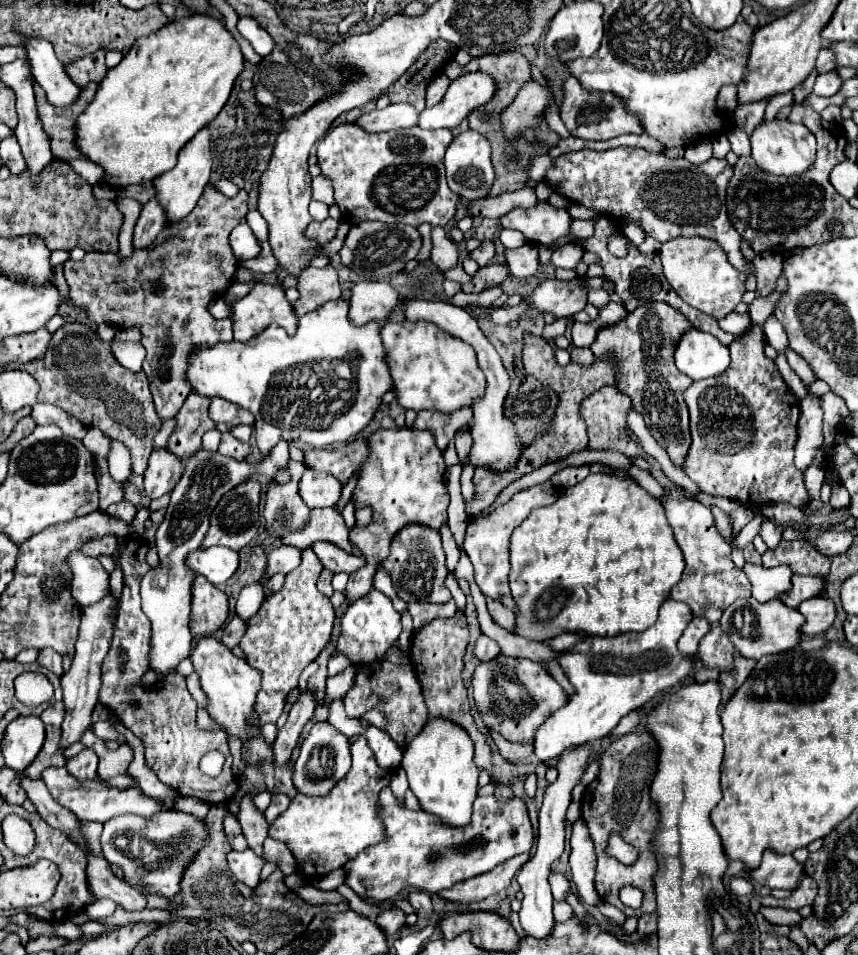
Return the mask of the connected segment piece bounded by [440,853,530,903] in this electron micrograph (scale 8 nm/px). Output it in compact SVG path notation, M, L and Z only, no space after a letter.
M528 853L516 855L516 857L508 859L508 861L504 861L502 865L494 867L492 871L486 871L482 875L476 875L476 877L472 877L468 881L460 881L460 883L456 883L450 889L440 891L440 895L444 899L458 901L458 903L472 903L472 901L486 899L488 895L494 895L494 893L506 889L508 883L512 881L512 877L520 871L520 867L528 859L530 859Z

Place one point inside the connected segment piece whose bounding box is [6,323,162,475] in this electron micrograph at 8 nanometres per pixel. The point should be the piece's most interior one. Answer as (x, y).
(79, 374)

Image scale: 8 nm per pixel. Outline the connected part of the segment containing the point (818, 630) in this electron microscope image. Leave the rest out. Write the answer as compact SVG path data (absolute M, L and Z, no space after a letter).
M818 595L818 597L812 597L804 603L800 603L798 611L806 617L804 635L808 635L808 637L816 637L816 635L826 633L836 619L834 601L828 595Z

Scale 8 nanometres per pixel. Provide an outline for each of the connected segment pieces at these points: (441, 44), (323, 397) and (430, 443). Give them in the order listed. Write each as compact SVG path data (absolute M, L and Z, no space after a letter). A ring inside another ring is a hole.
M442 39L432 41L428 51L424 51L420 55L420 59L398 81L394 81L382 95L388 95L392 103L406 101L406 103L414 105L418 111L422 111L424 103L426 103L428 83L438 73L444 71L446 63L450 63L450 59L454 57L456 51L458 51L458 47L448 41L442 41Z
M332 299L332 301L324 303L324 305L320 305L318 309L302 315L298 319L296 335L288 335L278 325L270 325L268 329L264 329L262 333L258 333L256 337L252 337L246 343L238 343L238 341L224 343L224 341L220 341L216 345L198 345L188 355L186 381L190 383L194 393L198 393L202 397L210 397L210 399L212 397L222 397L222 399L226 399L226 401L230 401L234 405L240 405L242 409L248 409L256 417L256 447L260 449L262 457L266 457L278 441L302 441L308 447L318 447L318 449L320 447L334 447L338 443L348 443L352 437L356 437L360 431L364 431L364 427L372 421L372 417L380 409L382 397L392 389L392 375L390 375L390 369L388 369L388 363L386 363L386 349L384 349L384 343L382 343L382 337L380 337L380 331L382 331L384 325L378 323L378 321L370 321L366 325L354 325L348 319L348 311L350 311L350 301L346 301L346 299Z
M396 429L396 431L378 431L374 433L368 443L372 445L372 453L368 461L358 469L358 485L354 489L354 503L356 507L370 505L372 507L372 523L364 529L354 527L352 529L352 543L362 549L366 555L366 565L350 575L346 585L346 601L352 605L354 601L362 599L372 591L372 577L376 571L378 561L388 557L388 545L390 539L408 525L408 521L416 521L422 525L428 525L432 529L440 529L440 525L446 519L446 507L448 507L448 489L444 485L444 459L442 451L436 447L434 435L430 431L408 431L408 429Z

